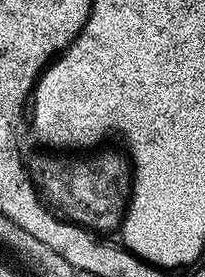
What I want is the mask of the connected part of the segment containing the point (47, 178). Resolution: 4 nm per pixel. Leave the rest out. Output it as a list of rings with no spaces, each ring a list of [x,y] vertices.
[[[42,150],[27,159],[27,174],[42,201],[63,219],[91,233],[115,233],[129,209],[133,167],[125,153],[101,150],[78,155]]]

